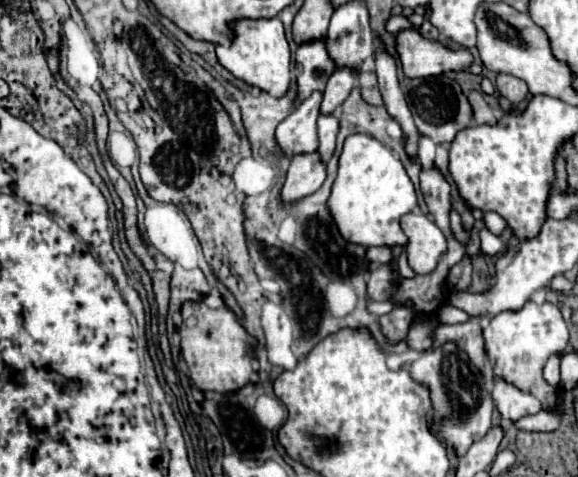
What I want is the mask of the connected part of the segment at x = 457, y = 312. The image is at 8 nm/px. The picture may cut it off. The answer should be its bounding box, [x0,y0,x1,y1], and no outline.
[437,304,470,324]

